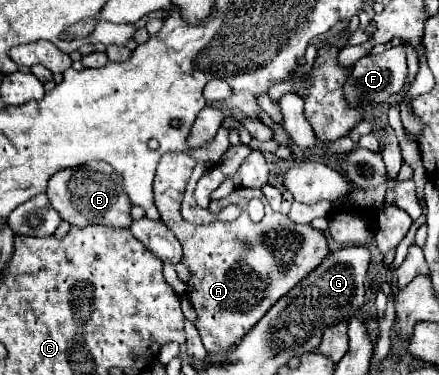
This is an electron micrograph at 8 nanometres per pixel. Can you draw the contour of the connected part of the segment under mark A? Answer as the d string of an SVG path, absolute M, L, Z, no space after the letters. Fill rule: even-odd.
M167 153L161 157L155 175L155 205L161 219L177 233L183 247L183 263L191 269L187 295L199 315L197 329L209 353L225 353L247 333L283 295L289 293L303 277L315 271L329 255L325 235L311 227L293 223L287 215L277 213L265 201L259 189L235 189L229 197L211 201L209 211L217 213L229 203L243 209L241 217L233 223L213 221L209 225L193 225L181 217L181 201L187 181L193 171L193 157L187 153ZM259 197L265 201L265 217L253 223L247 215L247 203Z

